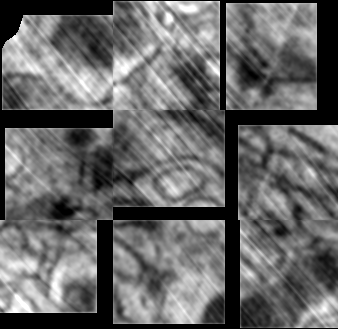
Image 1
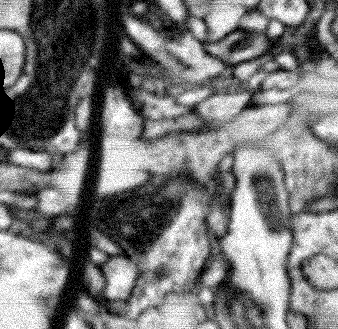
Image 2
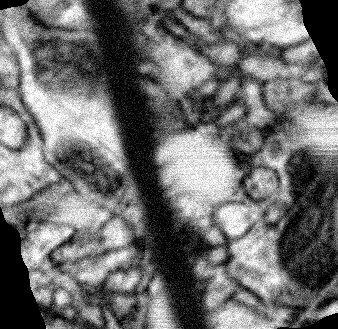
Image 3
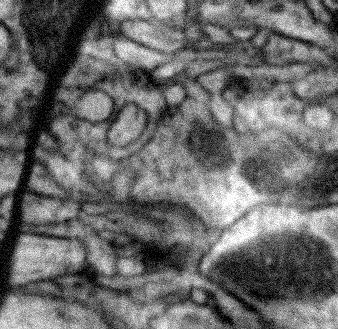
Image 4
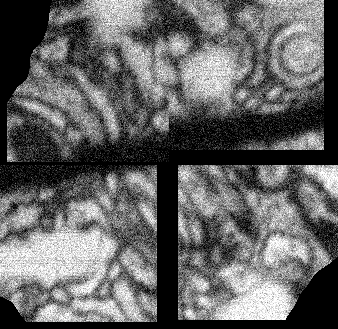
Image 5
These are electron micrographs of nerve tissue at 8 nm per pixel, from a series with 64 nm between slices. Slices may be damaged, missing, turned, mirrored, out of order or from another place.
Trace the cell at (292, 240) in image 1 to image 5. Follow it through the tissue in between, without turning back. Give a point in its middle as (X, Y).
(74, 135)

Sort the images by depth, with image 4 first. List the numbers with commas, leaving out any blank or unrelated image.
4, 1, 5, 2, 3

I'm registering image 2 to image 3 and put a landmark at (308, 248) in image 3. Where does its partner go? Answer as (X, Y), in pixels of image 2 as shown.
(62, 36)

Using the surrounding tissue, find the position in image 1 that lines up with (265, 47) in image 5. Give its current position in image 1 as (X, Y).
(211, 7)

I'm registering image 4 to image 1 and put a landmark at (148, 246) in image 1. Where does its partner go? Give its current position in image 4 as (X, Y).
(124, 53)

